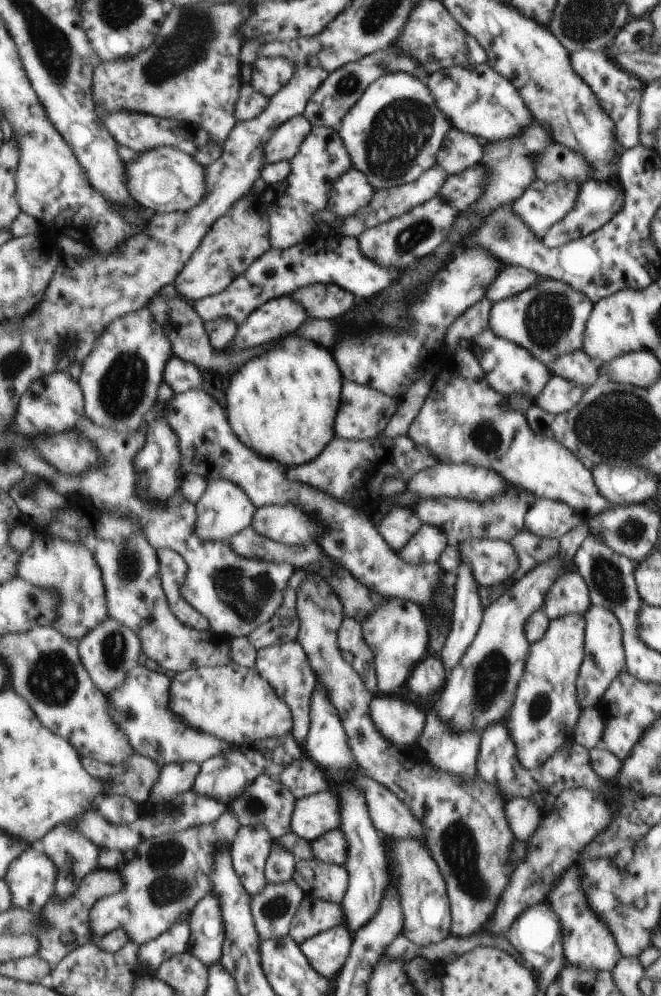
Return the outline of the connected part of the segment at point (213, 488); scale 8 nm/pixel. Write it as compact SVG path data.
M208 478L206 493L199 499L196 509L198 534L207 541L229 543L236 534L252 526L254 514L258 508L239 485L231 481Z

